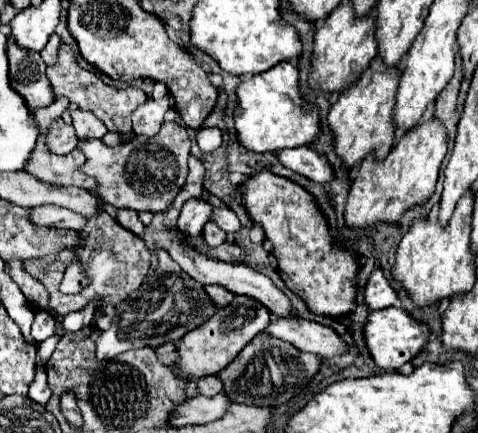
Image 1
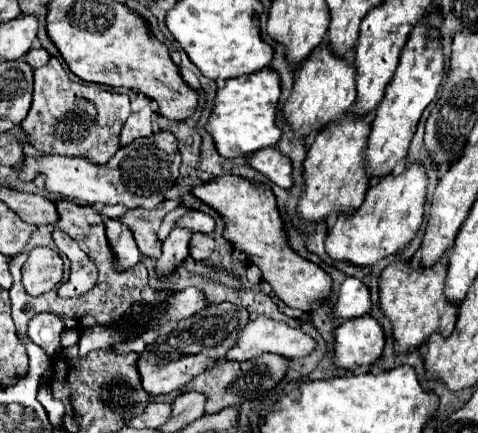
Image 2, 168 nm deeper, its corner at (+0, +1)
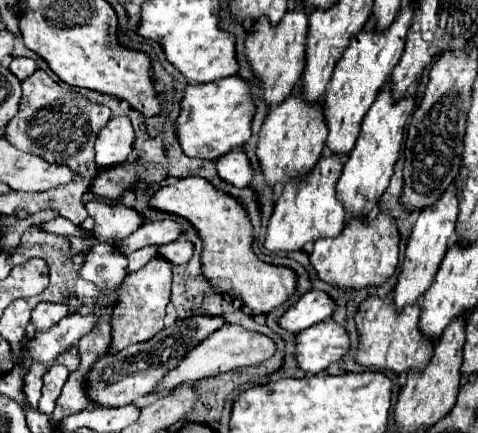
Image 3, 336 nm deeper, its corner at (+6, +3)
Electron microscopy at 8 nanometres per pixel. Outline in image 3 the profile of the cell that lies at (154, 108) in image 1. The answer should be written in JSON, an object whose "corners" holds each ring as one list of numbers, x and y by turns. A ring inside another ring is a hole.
{"corners":[[126,116,112,118,96,138,96,166,98,170,108,170,120,166,128,160,132,152,134,130]]}

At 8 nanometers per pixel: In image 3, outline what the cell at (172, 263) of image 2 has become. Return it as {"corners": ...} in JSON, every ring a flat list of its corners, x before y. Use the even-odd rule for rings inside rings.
{"corners":[[154,256,142,270,132,272,124,278,118,302,112,308,112,342,108,352,116,354,132,344,146,342,154,334,158,334,164,328,164,316,166,316,166,304,170,302,170,270,172,266,168,262,162,262,162,258]]}

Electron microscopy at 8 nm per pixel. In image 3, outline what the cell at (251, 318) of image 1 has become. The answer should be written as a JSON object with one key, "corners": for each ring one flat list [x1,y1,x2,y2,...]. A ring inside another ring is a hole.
{"corners":[[222,318,178,320,170,328,164,328,154,338,150,338,150,342,128,346,128,350,122,350,118,354,102,356,86,376,86,394,90,402,96,402,102,408,110,408,110,406,120,408,120,406,132,404,140,396,150,394,156,382,160,382,164,374,170,372,182,360,182,354,192,350,198,342,202,342,202,338,210,336,220,326,224,326]]}

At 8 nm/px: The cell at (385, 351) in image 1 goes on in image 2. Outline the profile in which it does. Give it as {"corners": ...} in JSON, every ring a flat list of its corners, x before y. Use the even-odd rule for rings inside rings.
{"corners":[[360,316,340,322,336,328,336,366,354,370,358,366,372,366,380,360,386,346,382,326,372,316]]}

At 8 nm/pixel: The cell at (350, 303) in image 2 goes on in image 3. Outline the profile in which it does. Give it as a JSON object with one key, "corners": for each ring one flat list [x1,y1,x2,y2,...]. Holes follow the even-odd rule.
{"corners":[[310,290,304,296,300,296,276,322,286,332,296,334,298,330,306,330,312,324,328,320,334,308,336,304,324,292]]}

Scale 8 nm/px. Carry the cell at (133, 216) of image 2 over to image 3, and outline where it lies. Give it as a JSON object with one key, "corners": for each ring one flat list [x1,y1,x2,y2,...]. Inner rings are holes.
{"corners":[[92,200,92,202,84,202,84,208,88,216,94,218,92,232,98,242,120,242,122,238,138,230,142,224,142,216,120,202,112,204,102,200]]}

